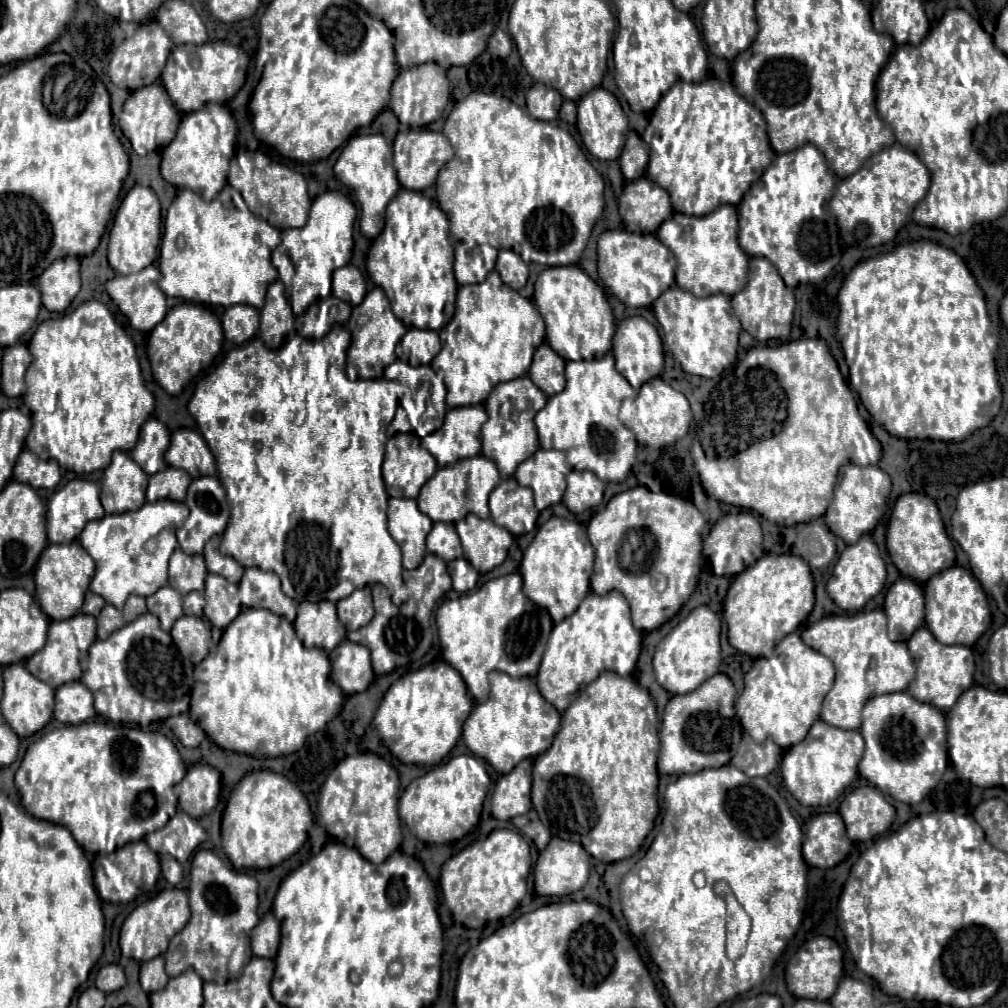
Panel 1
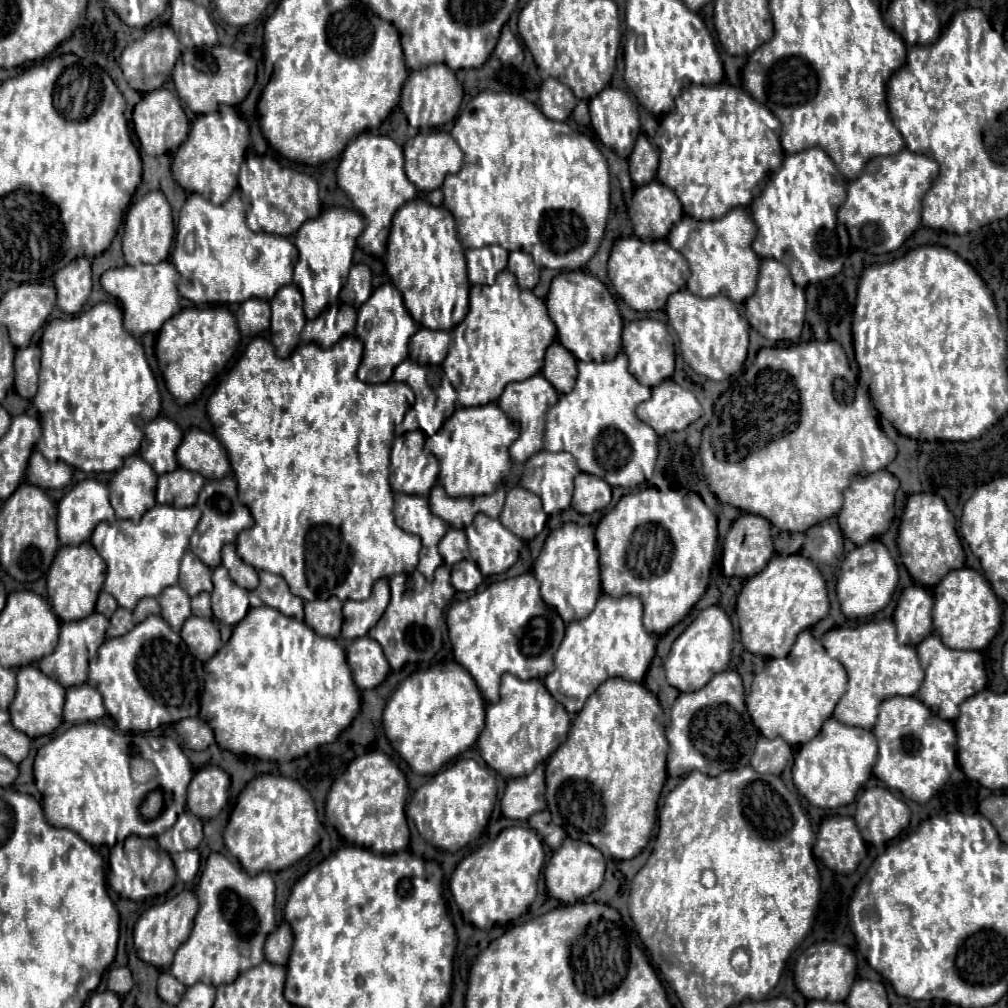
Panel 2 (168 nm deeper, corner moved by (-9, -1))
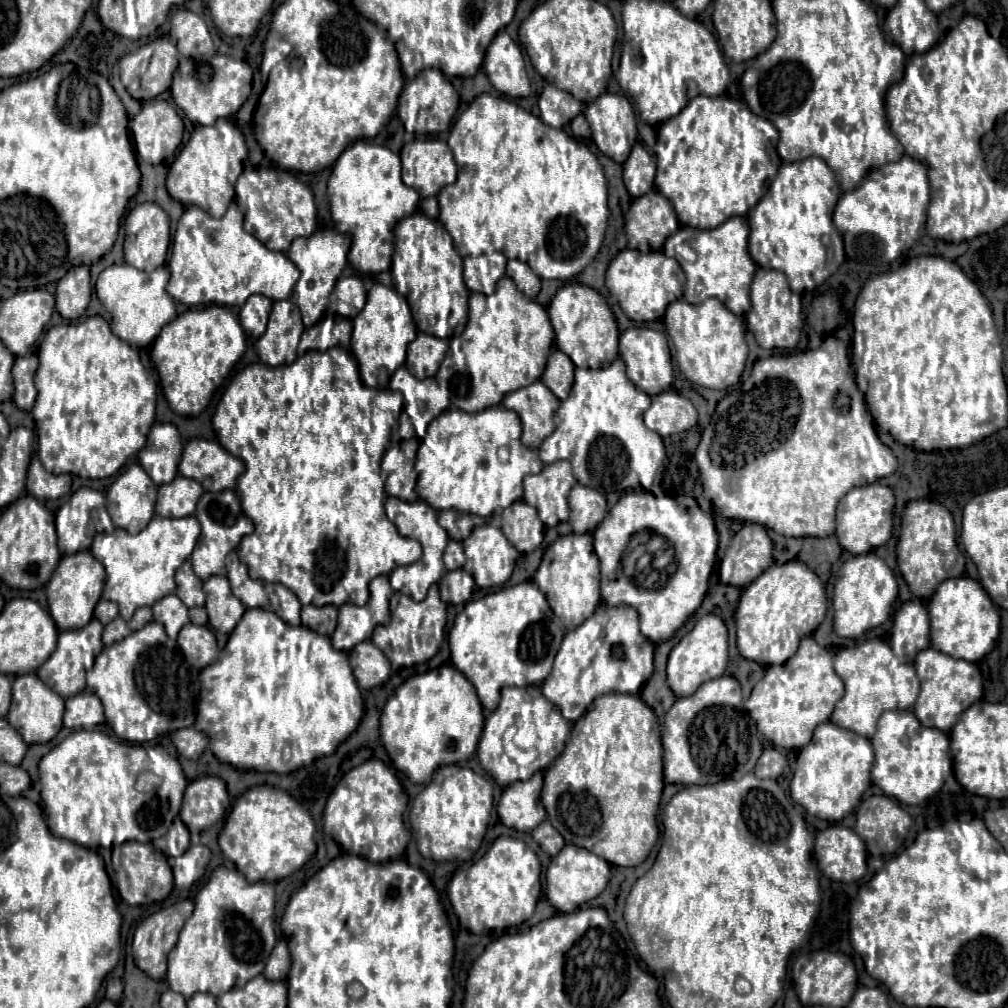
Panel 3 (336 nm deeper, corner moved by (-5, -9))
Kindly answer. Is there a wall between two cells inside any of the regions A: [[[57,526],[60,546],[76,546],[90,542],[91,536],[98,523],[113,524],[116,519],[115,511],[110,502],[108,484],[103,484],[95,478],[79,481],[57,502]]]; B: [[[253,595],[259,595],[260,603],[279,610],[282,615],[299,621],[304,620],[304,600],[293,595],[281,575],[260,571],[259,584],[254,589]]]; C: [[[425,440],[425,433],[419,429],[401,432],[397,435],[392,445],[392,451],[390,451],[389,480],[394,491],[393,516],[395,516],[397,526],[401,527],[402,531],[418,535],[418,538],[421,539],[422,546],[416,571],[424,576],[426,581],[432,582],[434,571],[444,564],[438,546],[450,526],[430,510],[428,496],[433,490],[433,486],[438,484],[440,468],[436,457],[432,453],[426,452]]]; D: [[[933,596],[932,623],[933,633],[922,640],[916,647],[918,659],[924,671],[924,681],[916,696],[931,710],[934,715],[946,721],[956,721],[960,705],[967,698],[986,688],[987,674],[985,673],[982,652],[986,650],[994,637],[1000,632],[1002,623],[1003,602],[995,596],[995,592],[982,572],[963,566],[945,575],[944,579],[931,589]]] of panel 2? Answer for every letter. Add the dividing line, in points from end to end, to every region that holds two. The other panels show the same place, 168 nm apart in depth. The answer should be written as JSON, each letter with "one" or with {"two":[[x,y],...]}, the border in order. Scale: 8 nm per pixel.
{"A":"one","B":"one","C":{"two":[[394,492],[411,494],[427,496]]},"D":{"two":[[933,633],[946,646],[981,652]]}}

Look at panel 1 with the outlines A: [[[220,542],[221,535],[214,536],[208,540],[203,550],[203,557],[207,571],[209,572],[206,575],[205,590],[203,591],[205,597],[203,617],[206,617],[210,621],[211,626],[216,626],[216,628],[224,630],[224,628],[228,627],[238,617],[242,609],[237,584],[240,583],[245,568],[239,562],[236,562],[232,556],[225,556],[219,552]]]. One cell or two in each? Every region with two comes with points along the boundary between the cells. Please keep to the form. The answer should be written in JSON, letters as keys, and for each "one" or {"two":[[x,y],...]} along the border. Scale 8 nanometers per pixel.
{"A":{"two":[[209,573],[217,573],[236,585]]}}

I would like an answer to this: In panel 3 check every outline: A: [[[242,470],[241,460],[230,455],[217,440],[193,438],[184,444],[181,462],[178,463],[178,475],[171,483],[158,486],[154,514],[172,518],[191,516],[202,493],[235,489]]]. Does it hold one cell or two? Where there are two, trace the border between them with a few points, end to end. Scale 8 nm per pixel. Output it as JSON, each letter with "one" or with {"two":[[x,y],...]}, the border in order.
{"A":{"two":[[178,474],[195,479],[204,491]]}}

